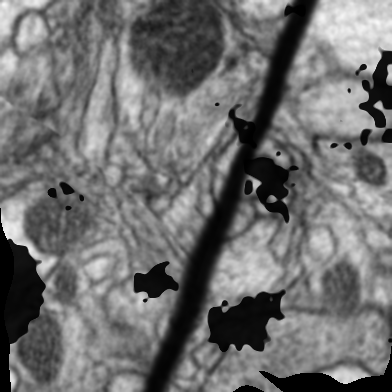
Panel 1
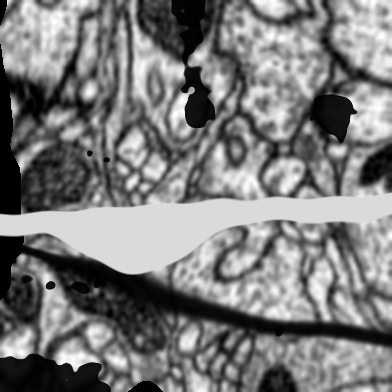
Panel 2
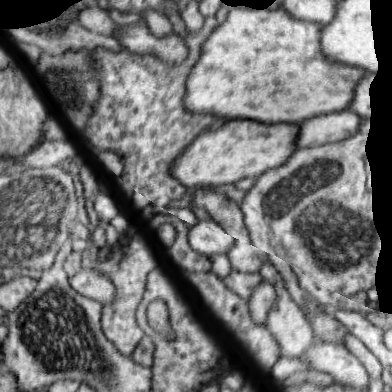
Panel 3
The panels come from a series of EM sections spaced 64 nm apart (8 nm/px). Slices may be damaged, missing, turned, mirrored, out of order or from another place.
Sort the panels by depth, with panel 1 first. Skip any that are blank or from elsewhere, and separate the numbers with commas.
1, 2, 3

